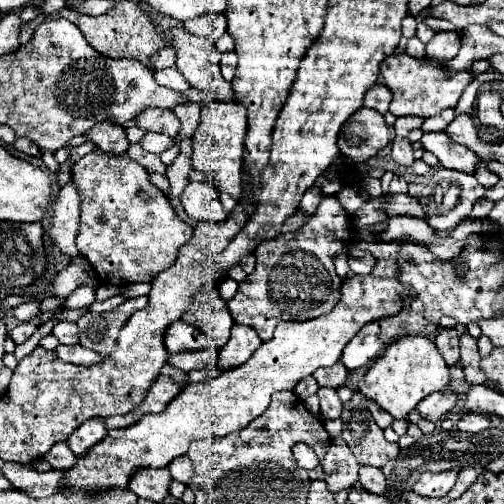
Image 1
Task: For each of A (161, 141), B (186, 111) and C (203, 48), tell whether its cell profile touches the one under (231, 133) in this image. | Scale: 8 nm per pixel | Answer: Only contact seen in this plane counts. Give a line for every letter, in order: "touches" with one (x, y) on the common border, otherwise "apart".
A: apart
B: touches (198, 120)
C: touches (223, 101)

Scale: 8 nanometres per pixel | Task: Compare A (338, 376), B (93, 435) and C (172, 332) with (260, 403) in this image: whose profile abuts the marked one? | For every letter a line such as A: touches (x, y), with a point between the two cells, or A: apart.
A: touches (324, 366)
B: touches (93, 446)
C: apart

